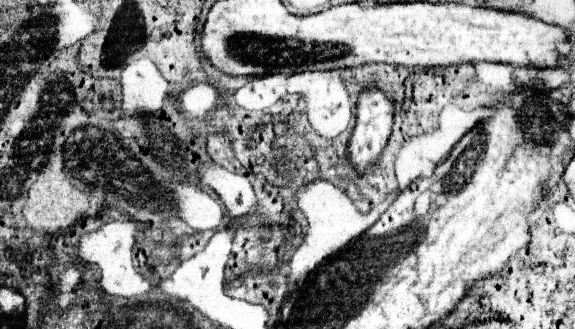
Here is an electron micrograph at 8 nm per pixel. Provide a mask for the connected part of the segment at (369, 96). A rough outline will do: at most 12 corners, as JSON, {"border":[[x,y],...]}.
{"border":[[380,91],[358,97],[348,157],[370,167],[392,131],[394,103]]}

